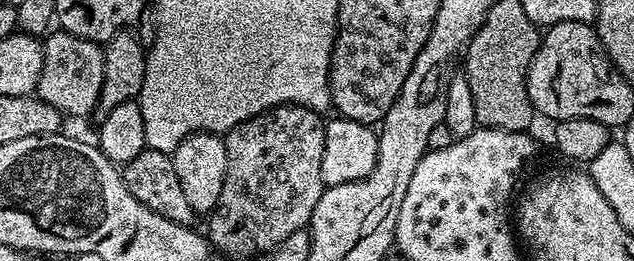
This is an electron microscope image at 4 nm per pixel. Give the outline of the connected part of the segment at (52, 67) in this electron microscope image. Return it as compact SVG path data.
M60 29L44 36L43 46L43 73L37 82L36 98L47 101L47 105L55 105L55 109L65 117L96 112L103 89L104 50L90 39L75 37Z

